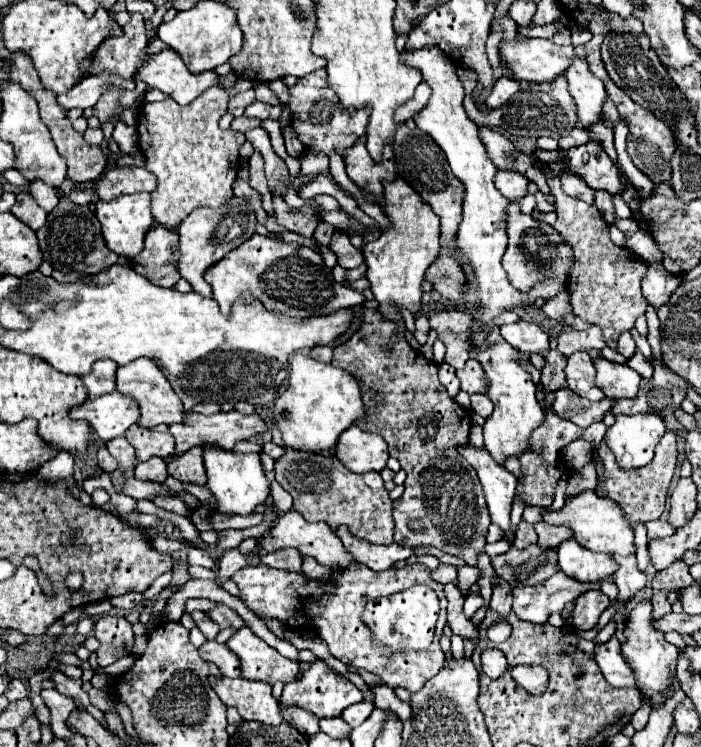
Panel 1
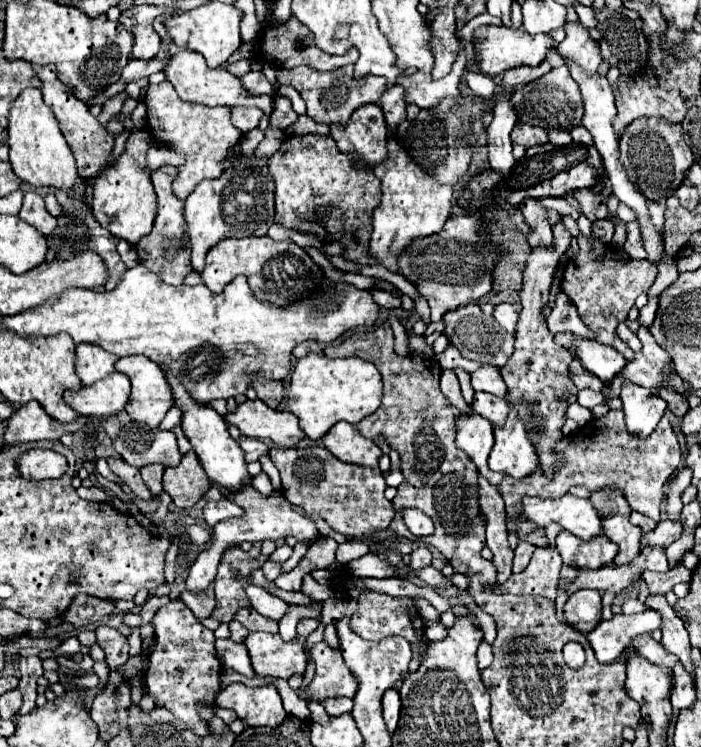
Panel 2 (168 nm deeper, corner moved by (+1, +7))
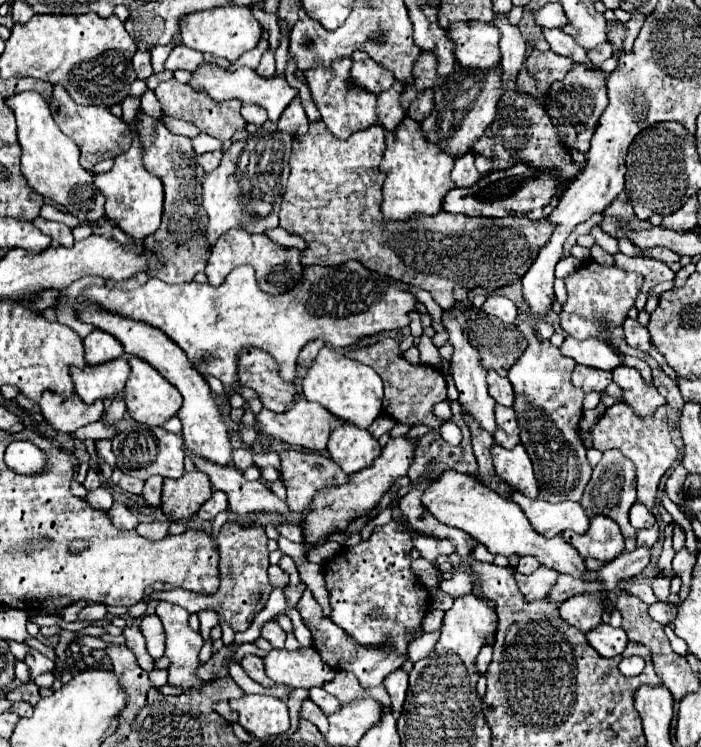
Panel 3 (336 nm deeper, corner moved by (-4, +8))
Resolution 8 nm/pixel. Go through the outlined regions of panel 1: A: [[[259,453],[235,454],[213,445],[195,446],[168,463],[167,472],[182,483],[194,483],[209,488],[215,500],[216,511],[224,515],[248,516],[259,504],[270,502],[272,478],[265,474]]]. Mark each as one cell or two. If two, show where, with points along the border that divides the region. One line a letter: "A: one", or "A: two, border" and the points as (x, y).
A: two, border (204, 445), (202, 454), (206, 477), (204, 485)

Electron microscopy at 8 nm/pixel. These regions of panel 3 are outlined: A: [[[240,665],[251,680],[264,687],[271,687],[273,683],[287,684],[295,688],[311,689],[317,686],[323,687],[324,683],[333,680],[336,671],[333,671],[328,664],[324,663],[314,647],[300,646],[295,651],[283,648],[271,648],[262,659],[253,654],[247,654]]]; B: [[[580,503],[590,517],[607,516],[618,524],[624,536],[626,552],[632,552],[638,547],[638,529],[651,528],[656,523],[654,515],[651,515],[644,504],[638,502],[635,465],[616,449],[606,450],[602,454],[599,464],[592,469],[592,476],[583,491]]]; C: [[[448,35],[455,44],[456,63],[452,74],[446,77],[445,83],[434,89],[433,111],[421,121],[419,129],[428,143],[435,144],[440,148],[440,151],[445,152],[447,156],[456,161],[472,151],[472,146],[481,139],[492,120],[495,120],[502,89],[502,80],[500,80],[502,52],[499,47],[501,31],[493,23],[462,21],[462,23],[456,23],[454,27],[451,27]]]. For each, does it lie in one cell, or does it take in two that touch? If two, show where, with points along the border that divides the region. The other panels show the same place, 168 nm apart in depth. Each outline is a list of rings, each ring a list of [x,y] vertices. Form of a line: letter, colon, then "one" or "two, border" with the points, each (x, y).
A: two, border (262, 659), (263, 670), (273, 682)
B: two, border (637, 501), (630, 507), (627, 516), (629, 522), (637, 529)
C: two, border (456, 61), (466, 67), (483, 68), (486, 70), (499, 67)

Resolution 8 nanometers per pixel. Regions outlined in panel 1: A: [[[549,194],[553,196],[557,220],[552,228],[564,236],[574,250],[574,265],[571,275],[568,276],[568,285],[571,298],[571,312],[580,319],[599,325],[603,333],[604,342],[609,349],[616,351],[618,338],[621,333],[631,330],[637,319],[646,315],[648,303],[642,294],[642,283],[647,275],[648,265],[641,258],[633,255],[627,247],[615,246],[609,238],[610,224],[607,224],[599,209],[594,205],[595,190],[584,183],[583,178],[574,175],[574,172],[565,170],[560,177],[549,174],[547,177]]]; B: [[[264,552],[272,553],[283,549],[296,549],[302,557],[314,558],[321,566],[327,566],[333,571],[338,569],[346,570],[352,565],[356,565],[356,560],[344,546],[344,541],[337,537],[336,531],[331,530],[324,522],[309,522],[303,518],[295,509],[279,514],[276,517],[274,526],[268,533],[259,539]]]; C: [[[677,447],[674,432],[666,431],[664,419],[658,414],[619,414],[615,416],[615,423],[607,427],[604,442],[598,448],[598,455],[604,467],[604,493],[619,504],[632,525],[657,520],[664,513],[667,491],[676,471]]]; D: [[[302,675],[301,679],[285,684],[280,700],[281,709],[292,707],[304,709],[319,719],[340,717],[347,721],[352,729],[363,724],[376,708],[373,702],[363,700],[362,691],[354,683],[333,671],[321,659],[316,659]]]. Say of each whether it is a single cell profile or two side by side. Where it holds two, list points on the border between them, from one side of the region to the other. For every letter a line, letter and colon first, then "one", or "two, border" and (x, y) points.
A: two, border (560, 177), (560, 186), (566, 193), (593, 204)
B: one
C: two, border (665, 430), (654, 447), (652, 459), (645, 465), (633, 469), (620, 467), (604, 441)
D: two, border (363, 700), (348, 706), (340, 714), (340, 717)

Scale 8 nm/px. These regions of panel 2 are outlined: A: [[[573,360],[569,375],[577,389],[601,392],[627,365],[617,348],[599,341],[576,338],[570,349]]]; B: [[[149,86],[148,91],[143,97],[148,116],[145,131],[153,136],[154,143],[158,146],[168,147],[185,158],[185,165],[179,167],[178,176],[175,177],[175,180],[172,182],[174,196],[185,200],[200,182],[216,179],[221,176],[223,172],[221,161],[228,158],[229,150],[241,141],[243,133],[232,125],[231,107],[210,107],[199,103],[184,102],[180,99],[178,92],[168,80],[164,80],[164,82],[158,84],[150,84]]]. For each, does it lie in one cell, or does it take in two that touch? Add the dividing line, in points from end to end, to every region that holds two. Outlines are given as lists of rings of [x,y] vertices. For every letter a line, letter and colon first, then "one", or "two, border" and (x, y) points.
A: two, border (573, 358), (589, 370), (605, 384)
B: one

